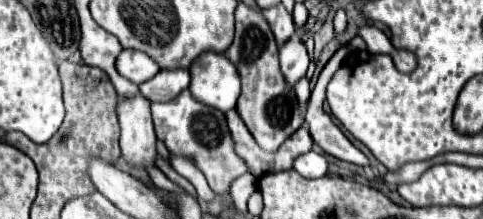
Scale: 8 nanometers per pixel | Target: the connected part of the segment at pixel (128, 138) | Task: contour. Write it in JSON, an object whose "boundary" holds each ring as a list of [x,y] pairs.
{"boundary":[[[142,93],[130,99],[120,99],[116,105],[116,113],[122,127],[122,155],[136,167],[146,167],[154,163],[156,133],[152,125],[150,101]]]}

